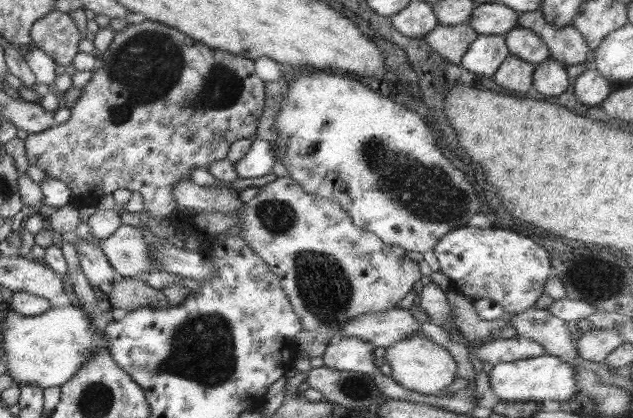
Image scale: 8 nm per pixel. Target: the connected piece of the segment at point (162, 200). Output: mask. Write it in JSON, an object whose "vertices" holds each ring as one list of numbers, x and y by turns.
{"vertices":[[145,20,137,25,125,27,123,31,114,35,107,49,97,57,99,57,99,64,95,68,95,73,80,90,79,99,70,109,69,118,60,124,52,125,45,131,28,135,22,140,27,163,29,166,34,165,48,177,62,181,70,189,70,202,76,208,95,204,103,195,109,195,115,189,128,189,130,192,140,193,144,212,163,224,178,209,171,193,173,184,181,179,189,179,191,169,195,167,207,169,209,165,223,159,233,141,247,139,256,132,265,105,264,81,255,74,251,60,233,56,219,49,210,49,207,45,155,21]]}

